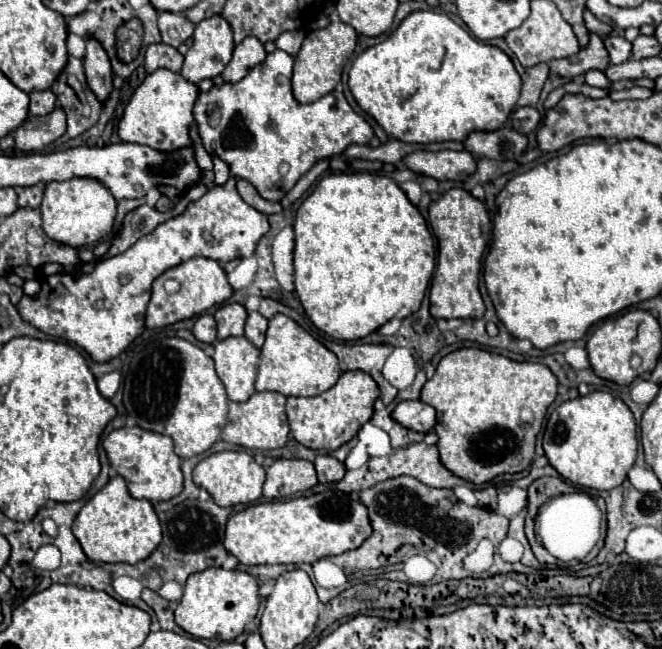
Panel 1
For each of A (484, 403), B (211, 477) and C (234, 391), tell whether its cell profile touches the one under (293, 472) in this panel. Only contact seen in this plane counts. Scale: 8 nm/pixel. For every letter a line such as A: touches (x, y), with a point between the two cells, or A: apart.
A: apart
B: touches (264, 481)
C: apart

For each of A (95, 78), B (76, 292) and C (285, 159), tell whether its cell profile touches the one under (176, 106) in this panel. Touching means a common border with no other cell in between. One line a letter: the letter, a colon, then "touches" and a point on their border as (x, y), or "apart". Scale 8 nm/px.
A: apart
B: touches (190, 135)
C: touches (193, 107)

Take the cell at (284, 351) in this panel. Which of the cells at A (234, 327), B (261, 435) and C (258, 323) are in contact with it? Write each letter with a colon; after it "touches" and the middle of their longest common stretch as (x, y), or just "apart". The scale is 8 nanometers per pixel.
A: apart
B: touches (272, 391)
C: touches (265, 334)

